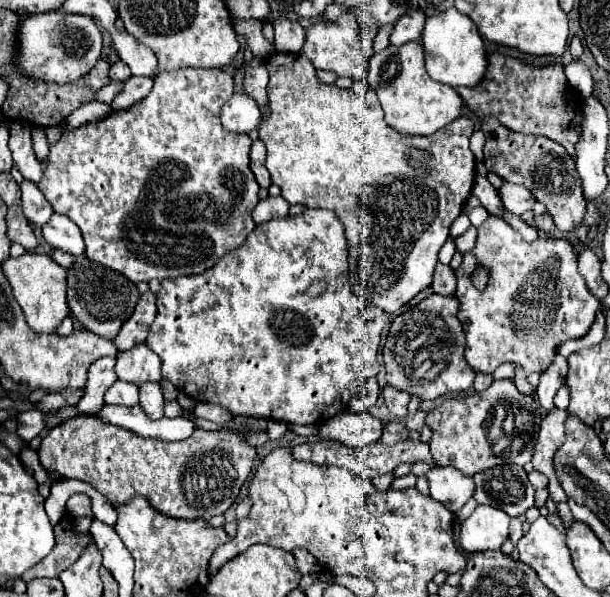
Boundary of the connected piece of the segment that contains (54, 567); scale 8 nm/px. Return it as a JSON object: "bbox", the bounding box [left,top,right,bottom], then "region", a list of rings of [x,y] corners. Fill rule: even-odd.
{"bbox":[20,511,92,581],"region":[[[66,511],[58,525],[54,527],[56,531],[56,545],[54,549],[34,567],[30,567],[26,573],[20,575],[22,581],[32,581],[36,577],[58,577],[62,571],[66,571],[86,549],[88,543],[92,543],[90,533],[76,533],[74,529],[74,517]]]}

